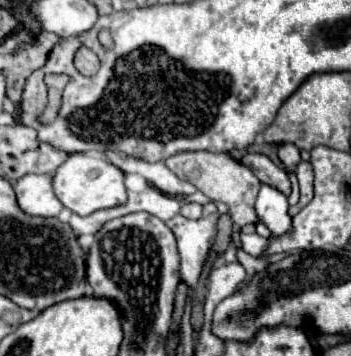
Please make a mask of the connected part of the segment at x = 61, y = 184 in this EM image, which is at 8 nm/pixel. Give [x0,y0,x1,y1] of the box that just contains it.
[52,154,126,216]

